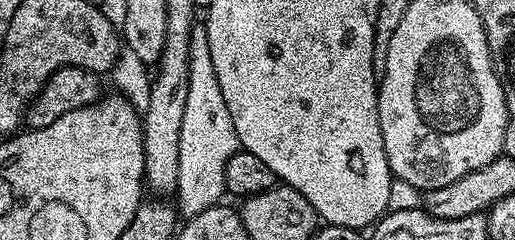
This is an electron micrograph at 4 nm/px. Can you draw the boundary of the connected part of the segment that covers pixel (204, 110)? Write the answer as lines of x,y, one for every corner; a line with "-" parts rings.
193,26
190,37
190,85
186,89
186,113
182,113
182,137
178,145
178,185
174,196
181,216
191,217
202,213
217,206
223,200
220,198
225,198
224,166
239,150
241,145
238,133
234,133
234,121
230,121
230,109
226,109
222,88
218,85
218,73
214,73
214,60
210,57
208,35
203,26

